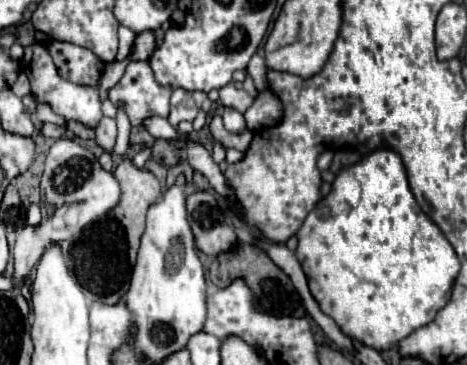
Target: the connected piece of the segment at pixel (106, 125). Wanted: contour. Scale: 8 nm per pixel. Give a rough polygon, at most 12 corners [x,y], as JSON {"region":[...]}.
{"region":[[102,118],[96,142],[112,152],[116,144],[116,120]]}

